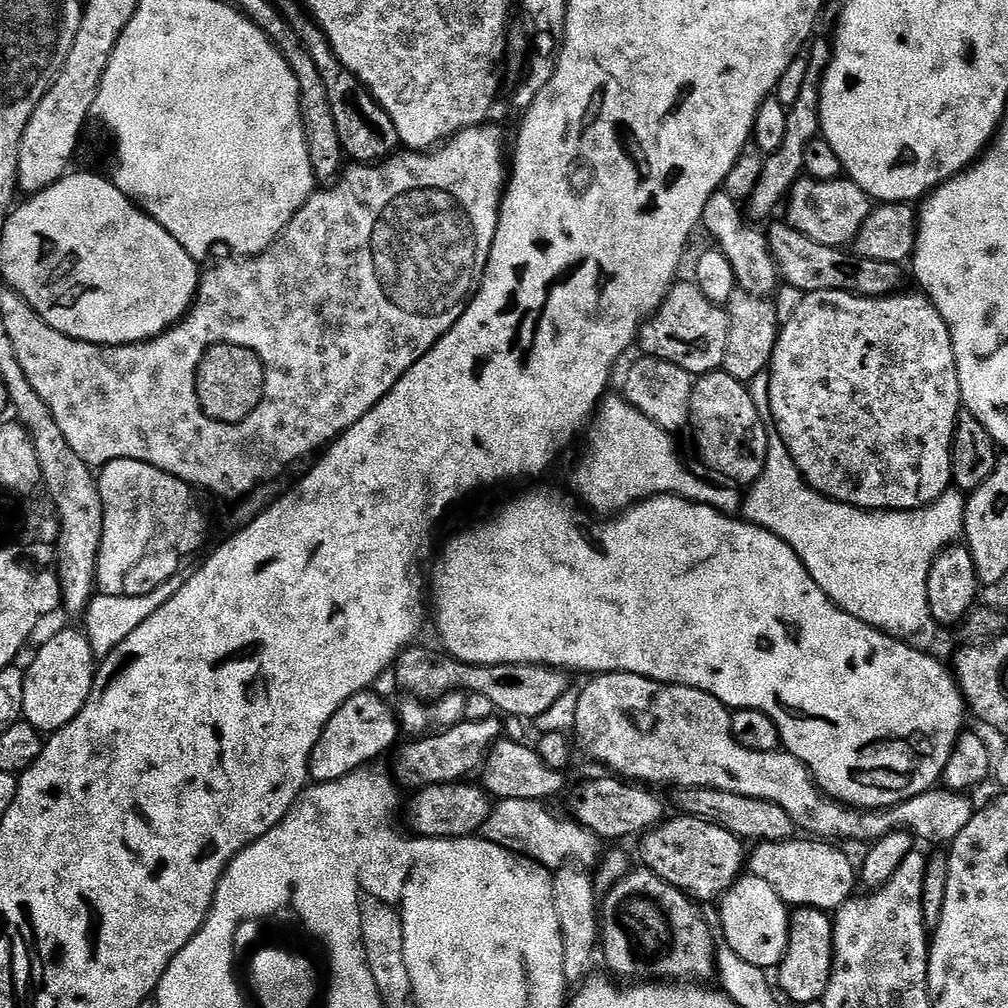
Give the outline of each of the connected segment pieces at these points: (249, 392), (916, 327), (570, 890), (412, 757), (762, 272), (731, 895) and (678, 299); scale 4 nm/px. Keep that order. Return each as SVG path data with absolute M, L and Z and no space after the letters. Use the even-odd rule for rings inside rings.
M232 346L206 350L198 365L198 376L202 376L194 380L194 394L202 398L198 406L206 408L208 414L218 418L218 422L234 422L234 426L238 418L246 420L254 412L254 406L264 392L262 366L258 360L250 352Z
M809 292L792 312L788 321L783 321L779 336L773 346L771 363L766 369L768 378L768 407L776 423L775 435L786 446L794 466L815 492L829 496L839 504L877 512L909 512L932 504L943 492L953 487L952 439L956 433L956 419L962 414L958 370L952 349L952 339L940 312L923 294L917 296L855 296L845 292Z
M565 866L555 869L552 878L554 890L554 914L558 914L558 926L562 934L562 966L565 981L580 982L593 971L592 955L598 952L600 921L598 919L597 885L587 876L580 866ZM596 887L596 888L595 888ZM592 968L592 969L591 969Z
M499 719L466 720L459 724L414 738L405 748L397 747L394 776L405 789L419 790L435 784L459 784L467 781L471 772L479 773L492 745L501 739ZM400 748L400 749L399 749ZM404 784L405 785L404 785Z
M727 190L715 192L706 202L702 221L703 231L708 231L716 239L715 247L729 260L740 290L752 296L771 297L771 292L775 290L776 284L778 285L778 273L771 250L768 249L768 239L763 231L751 228L756 226L749 223L742 213L741 205L739 208L736 201L737 197Z
M751 874L741 875L720 897L718 911L726 942L742 962L750 962L750 966L765 970L779 969L788 949L790 908L782 898L778 898L770 882L762 882L762 878Z
M677 282L668 289L668 297L660 309L640 325L638 348L645 357L665 360L699 378L722 369L727 322L725 309L706 298L696 283Z

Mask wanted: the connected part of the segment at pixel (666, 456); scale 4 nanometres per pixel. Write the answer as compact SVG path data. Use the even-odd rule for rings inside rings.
M605 395L600 401L587 425L588 449L584 452L580 477L576 480L581 498L593 513L601 512L601 517L608 518L642 500L649 500L651 496L680 496L684 500L693 500L695 504L708 504L725 514L741 511L742 504L738 496L736 500L735 487L717 486L703 475L700 477L688 472L672 441L673 433L650 422L650 418L629 404L623 395L612 395Z

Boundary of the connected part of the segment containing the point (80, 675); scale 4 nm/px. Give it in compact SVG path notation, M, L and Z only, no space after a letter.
M83 631L56 632L36 652L32 665L24 673L24 701L22 716L27 723L40 729L41 733L51 734L66 726L82 710L92 689L92 679L96 677L98 664L94 659L90 642Z

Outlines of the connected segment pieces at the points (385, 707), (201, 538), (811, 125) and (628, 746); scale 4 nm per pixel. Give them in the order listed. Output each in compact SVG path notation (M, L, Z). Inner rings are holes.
M365 690L354 694L330 718L324 733L318 738L312 756L308 759L308 775L317 784L334 782L346 774L357 772L359 768L371 765L388 747L397 743L398 716L392 708L376 693Z
M112 459L108 464L103 465L99 469L97 484L99 486L99 496L103 502L104 514L102 545L99 546L98 560L95 562L96 588L99 593L120 597L134 597L152 592L160 584L166 583L170 578L175 577L180 572L178 570L182 562L203 546L208 534L208 518L201 500L196 498L196 495L198 495L197 491L183 480L138 459Z
M827 39L814 44L811 45L811 48L813 47L812 56L807 57L808 73L806 74L806 82L802 82L802 94L788 108L786 138L782 138L782 144L778 146L778 150L771 153L763 161L759 180L756 181L755 187L751 189L750 195L747 197L748 208L746 204L746 212L753 221L766 219L775 210L779 202L781 205L781 202L787 197L788 191L792 189L792 185L801 179L804 172L806 146L811 140L817 139L820 132L820 81L825 68L828 66L830 44Z
M606 672L593 675L589 680L592 681L581 690L580 697L576 700L575 743L579 747L581 744L598 763L605 764L609 773L625 781L639 782L644 786L676 784L677 789L713 788L726 790L730 794L742 794L746 798L762 798L766 802L774 802L774 806L782 806L782 810L790 814L795 827L801 833L825 842L873 842L903 829L911 833L917 841L929 840L932 844L948 846L972 821L974 807L972 808L971 802L967 800L969 797L947 790L929 790L921 796L904 800L894 808L883 810L865 810L841 804L839 800L825 796L812 779L808 767L788 752L759 752L741 746L731 732L732 712L725 708L722 702L697 688L687 688L681 684L663 684L629 672Z

